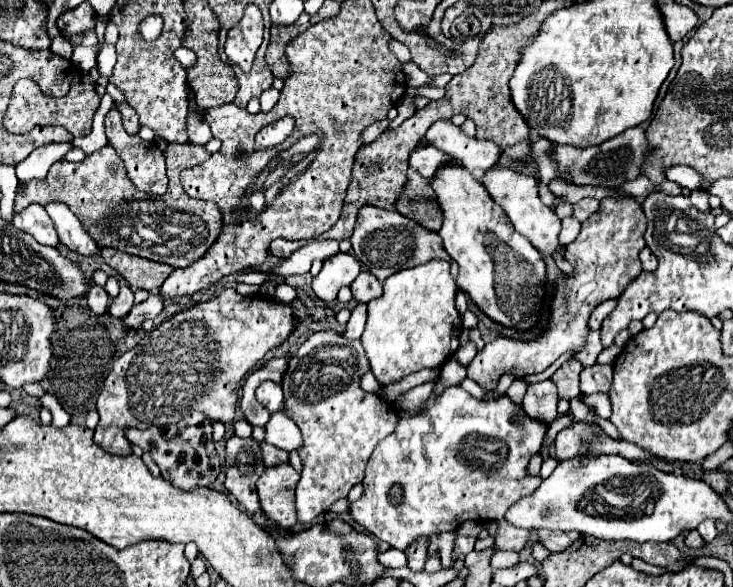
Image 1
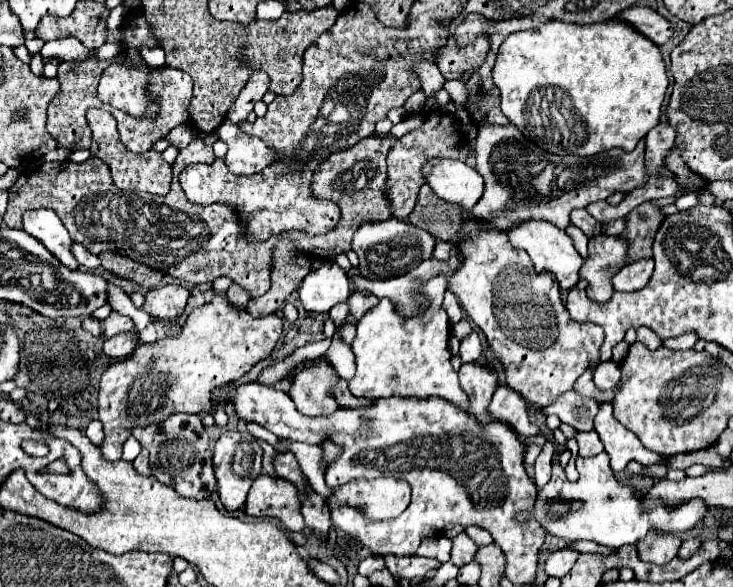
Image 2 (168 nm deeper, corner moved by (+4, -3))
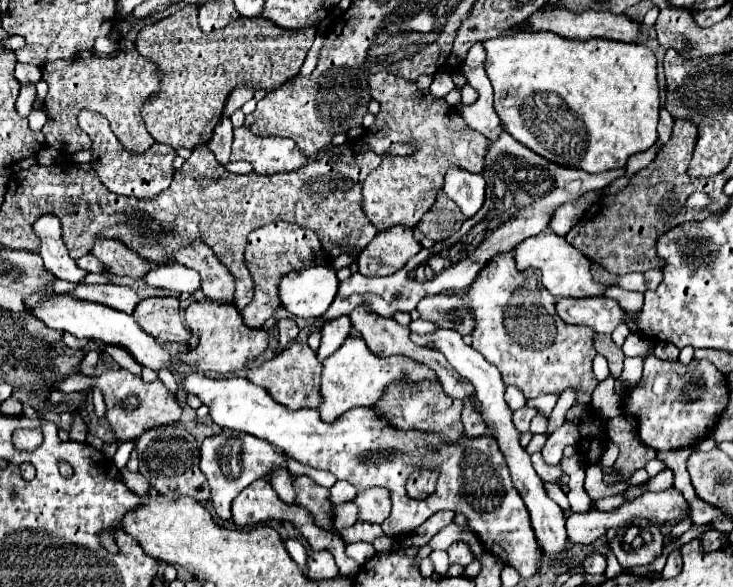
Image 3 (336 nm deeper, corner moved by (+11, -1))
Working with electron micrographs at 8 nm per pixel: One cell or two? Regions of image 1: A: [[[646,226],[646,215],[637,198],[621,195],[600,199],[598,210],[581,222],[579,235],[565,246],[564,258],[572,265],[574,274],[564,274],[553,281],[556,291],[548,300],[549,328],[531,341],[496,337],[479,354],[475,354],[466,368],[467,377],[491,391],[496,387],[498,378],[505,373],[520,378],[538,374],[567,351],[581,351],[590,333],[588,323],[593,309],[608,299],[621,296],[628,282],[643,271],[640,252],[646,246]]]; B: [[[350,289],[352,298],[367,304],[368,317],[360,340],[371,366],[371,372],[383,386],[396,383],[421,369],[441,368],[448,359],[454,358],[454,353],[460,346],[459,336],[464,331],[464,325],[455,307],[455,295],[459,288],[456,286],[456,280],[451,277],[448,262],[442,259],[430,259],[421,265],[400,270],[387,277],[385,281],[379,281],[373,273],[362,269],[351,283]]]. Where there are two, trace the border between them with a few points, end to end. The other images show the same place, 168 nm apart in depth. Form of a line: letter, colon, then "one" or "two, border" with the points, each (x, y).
A: one
B: two, border (382, 281), (382, 292), (365, 303)

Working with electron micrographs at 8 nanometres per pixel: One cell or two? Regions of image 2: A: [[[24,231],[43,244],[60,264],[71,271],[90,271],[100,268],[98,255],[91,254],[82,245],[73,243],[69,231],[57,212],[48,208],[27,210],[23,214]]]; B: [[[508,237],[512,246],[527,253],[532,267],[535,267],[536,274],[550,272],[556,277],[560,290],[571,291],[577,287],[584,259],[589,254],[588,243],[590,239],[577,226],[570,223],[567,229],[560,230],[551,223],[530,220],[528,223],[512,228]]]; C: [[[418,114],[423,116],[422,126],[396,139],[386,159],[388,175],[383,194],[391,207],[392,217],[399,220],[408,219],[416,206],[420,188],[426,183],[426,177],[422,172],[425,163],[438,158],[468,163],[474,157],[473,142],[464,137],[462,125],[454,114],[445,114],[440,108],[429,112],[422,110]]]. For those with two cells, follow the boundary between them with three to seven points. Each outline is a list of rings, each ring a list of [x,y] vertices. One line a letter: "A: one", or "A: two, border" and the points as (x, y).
A: two, border (73, 243), (71, 247), (72, 255), (81, 269)
B: two, border (565, 230), (571, 238), (576, 251), (583, 259)
C: one

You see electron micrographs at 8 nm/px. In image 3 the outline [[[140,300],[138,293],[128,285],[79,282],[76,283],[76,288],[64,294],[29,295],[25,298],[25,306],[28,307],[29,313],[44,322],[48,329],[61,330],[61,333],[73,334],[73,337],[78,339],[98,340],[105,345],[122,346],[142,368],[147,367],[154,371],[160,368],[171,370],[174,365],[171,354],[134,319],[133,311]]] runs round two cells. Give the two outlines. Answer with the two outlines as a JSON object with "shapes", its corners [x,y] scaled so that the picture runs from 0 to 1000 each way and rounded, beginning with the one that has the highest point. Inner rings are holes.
{"shapes":[[[[104,482],[104,491],[90,497],[101,509],[117,514],[132,514],[142,521],[149,521],[156,528],[181,537],[184,521],[192,511],[188,499],[175,486],[158,484],[112,484]]],[[[89,499],[40,503],[34,508],[34,521],[38,523],[40,533],[60,549],[65,560],[83,562],[83,567],[100,569],[100,574],[106,578],[134,579],[143,588],[169,591],[172,598],[180,603],[181,612],[192,620],[194,627],[201,625],[210,632],[216,632],[218,627],[233,630],[237,622],[233,603],[222,595],[214,578],[210,578],[192,559],[181,537],[171,535],[171,532],[156,528],[132,514],[101,509]]]]}

